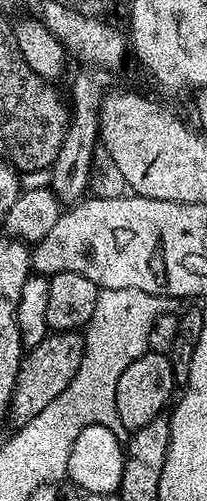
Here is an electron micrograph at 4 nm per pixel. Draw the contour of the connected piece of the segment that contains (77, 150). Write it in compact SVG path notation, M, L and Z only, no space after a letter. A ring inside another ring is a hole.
M82 72L74 80L70 88L69 99L72 101L70 125L66 131L64 142L60 146L60 154L56 154L56 162L52 169L54 177L48 181L49 187L63 205L77 204L87 195L86 187L90 184L90 167L94 164L94 147L100 144L98 131L98 114L102 106L104 87L90 72Z

